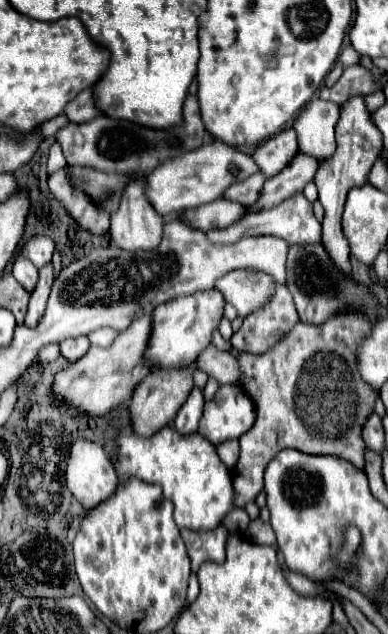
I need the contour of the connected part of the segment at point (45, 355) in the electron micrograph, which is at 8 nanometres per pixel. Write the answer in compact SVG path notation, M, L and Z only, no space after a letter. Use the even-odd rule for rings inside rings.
M50 344L43 347L37 356L37 361L48 364L52 361L56 361L60 357L60 353L58 353L58 344Z

